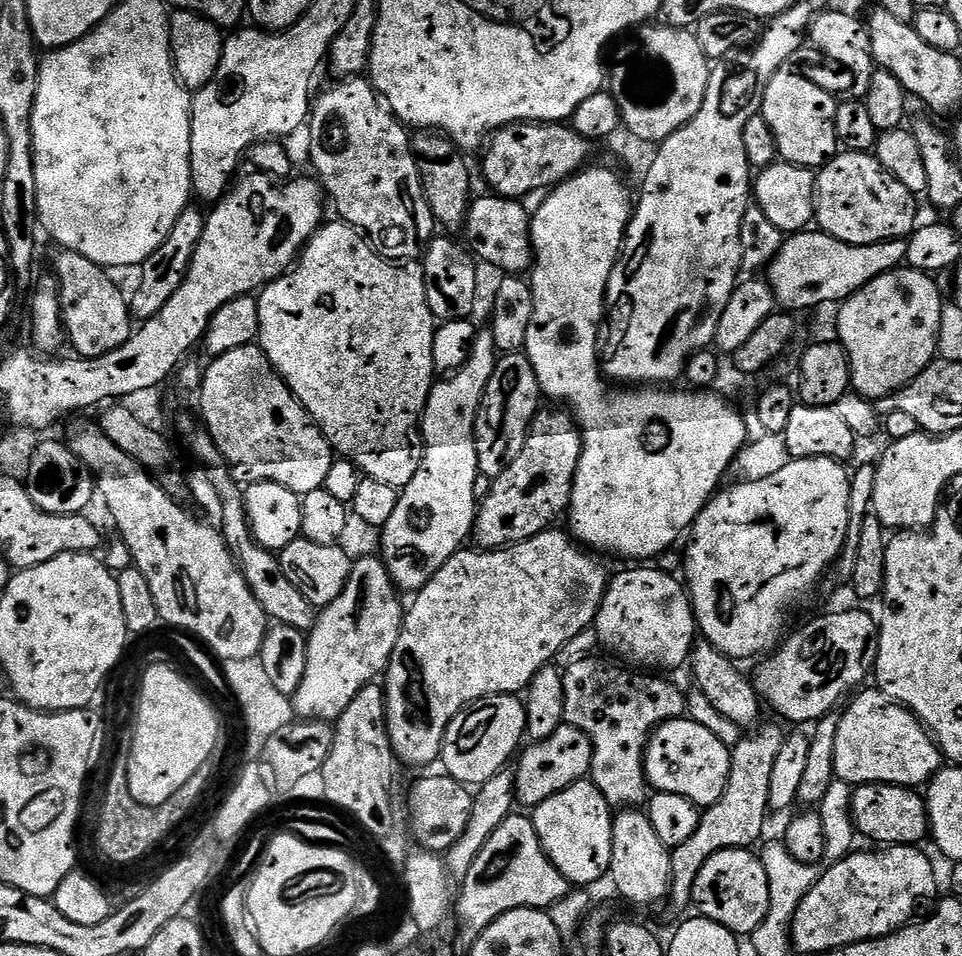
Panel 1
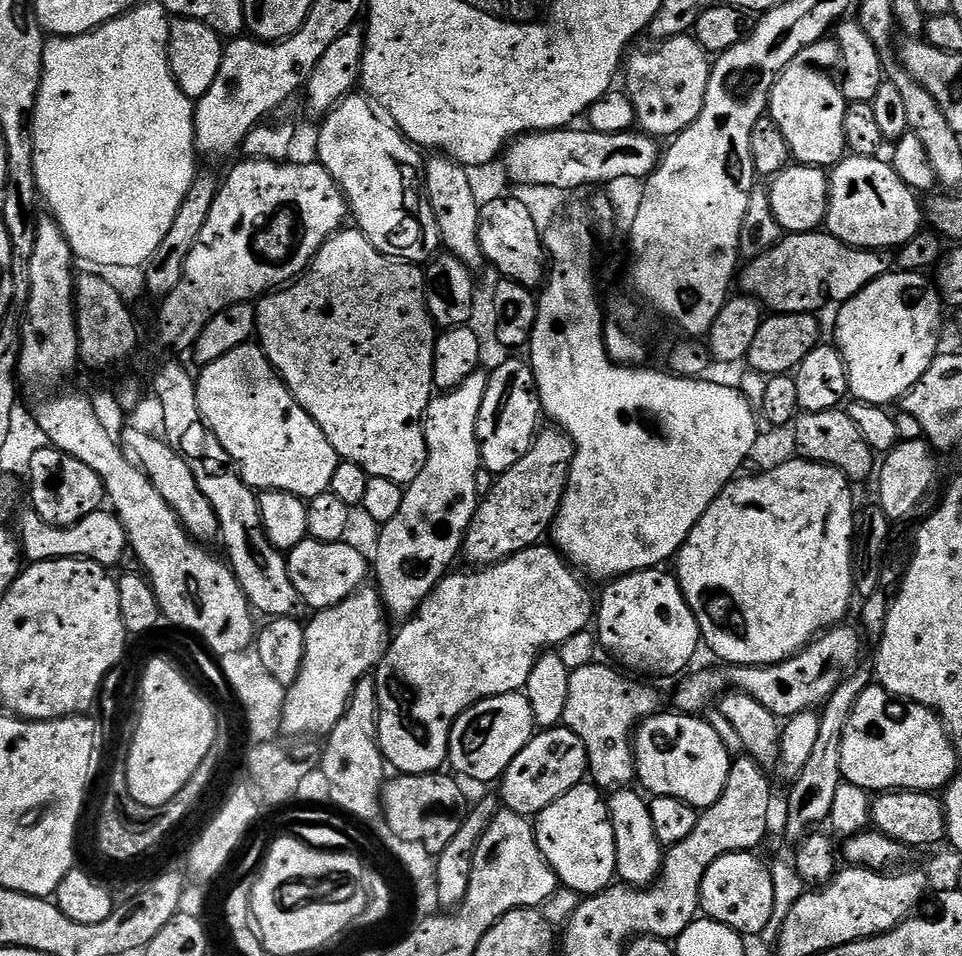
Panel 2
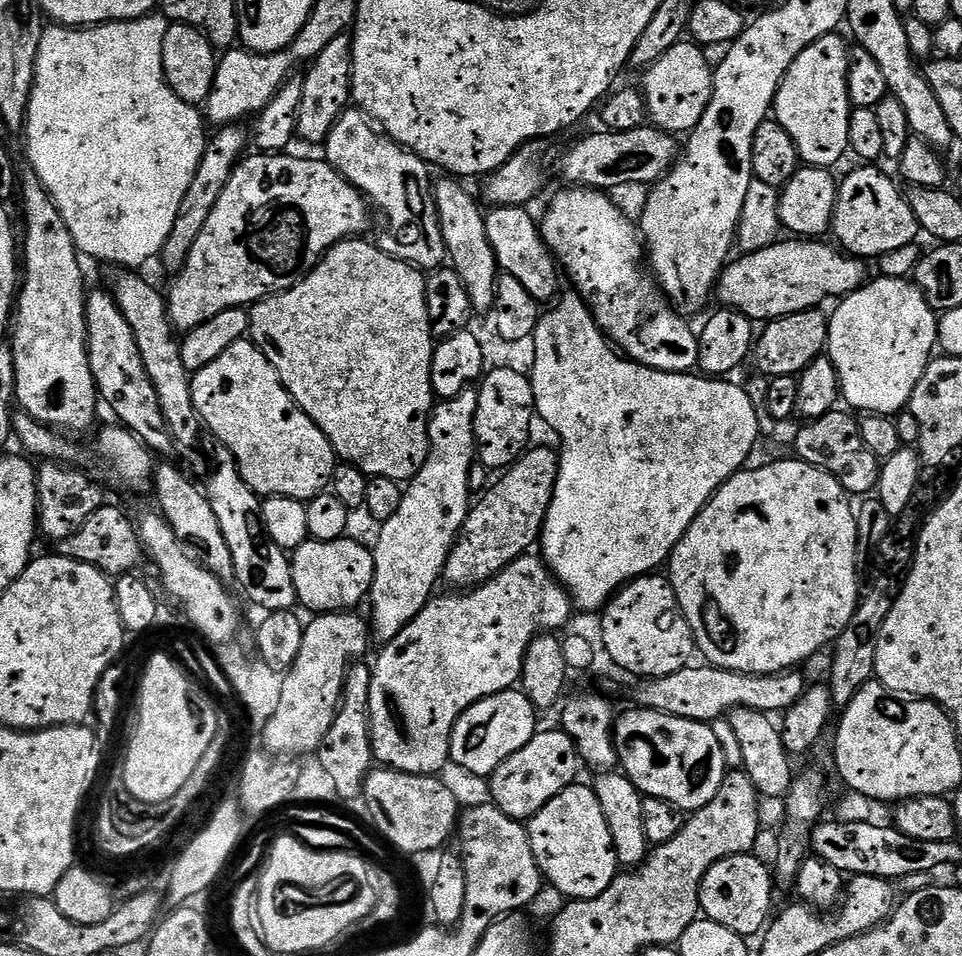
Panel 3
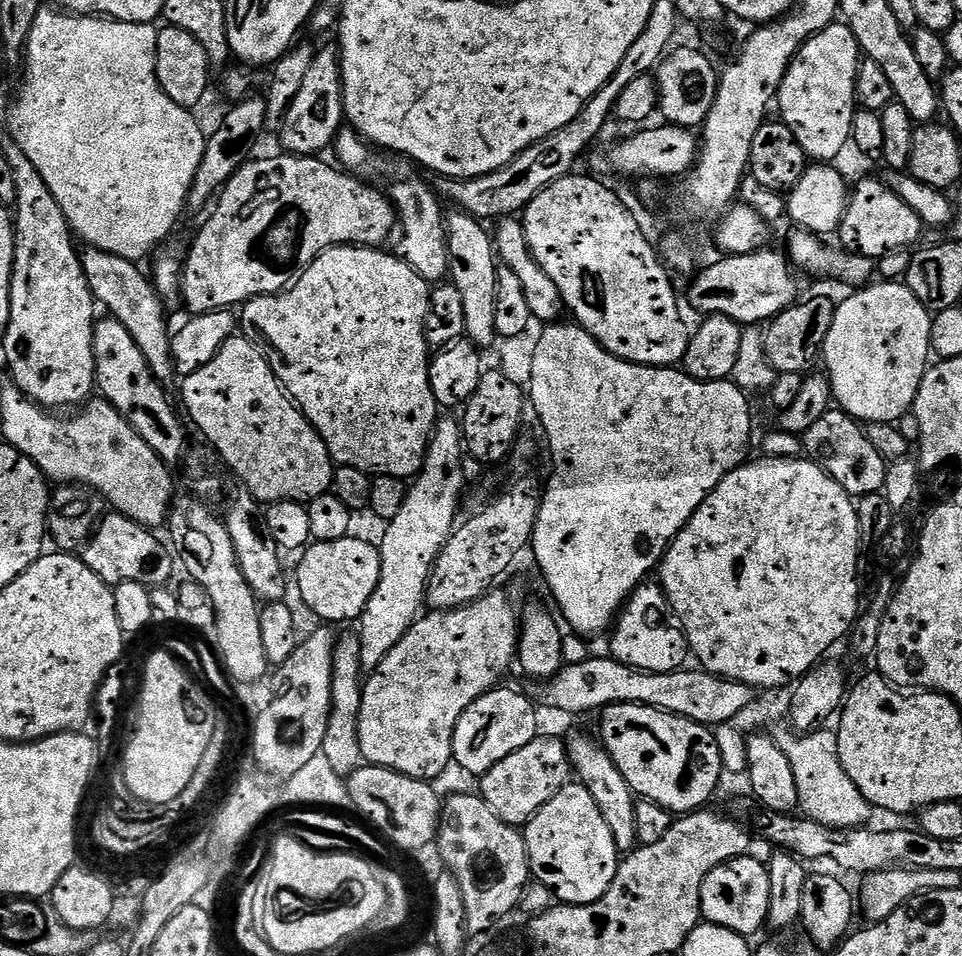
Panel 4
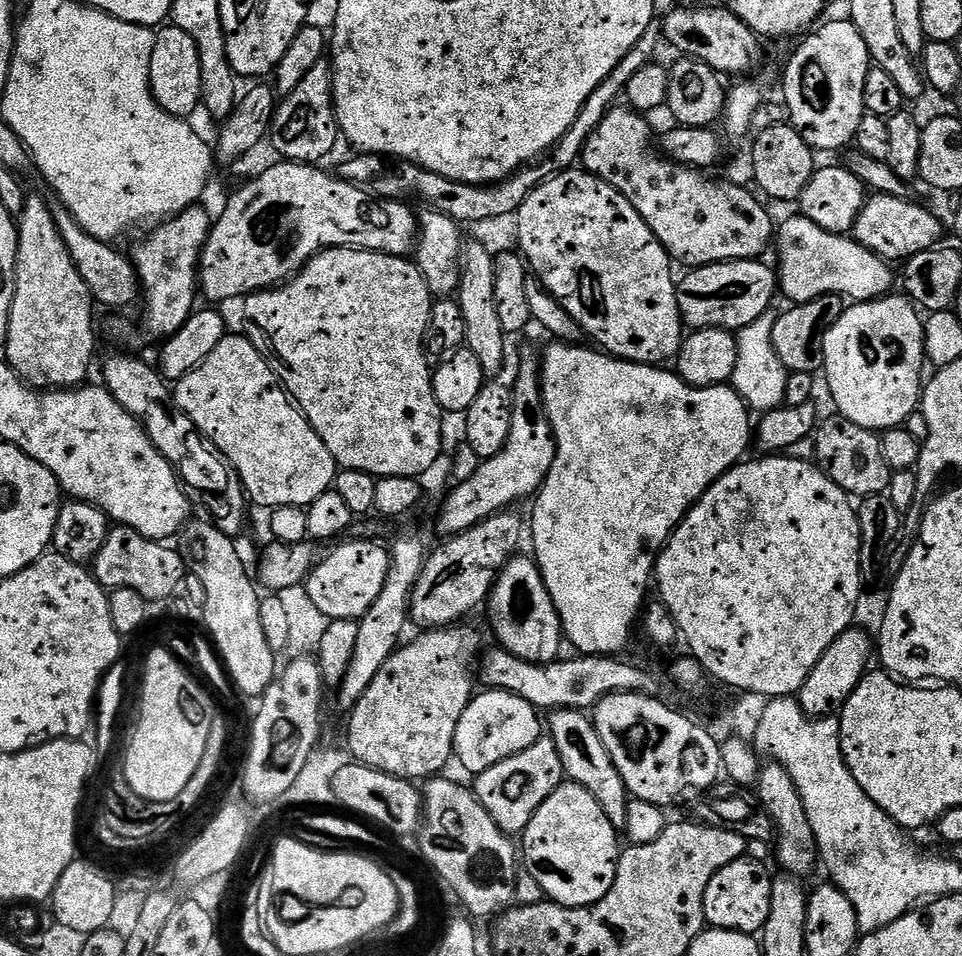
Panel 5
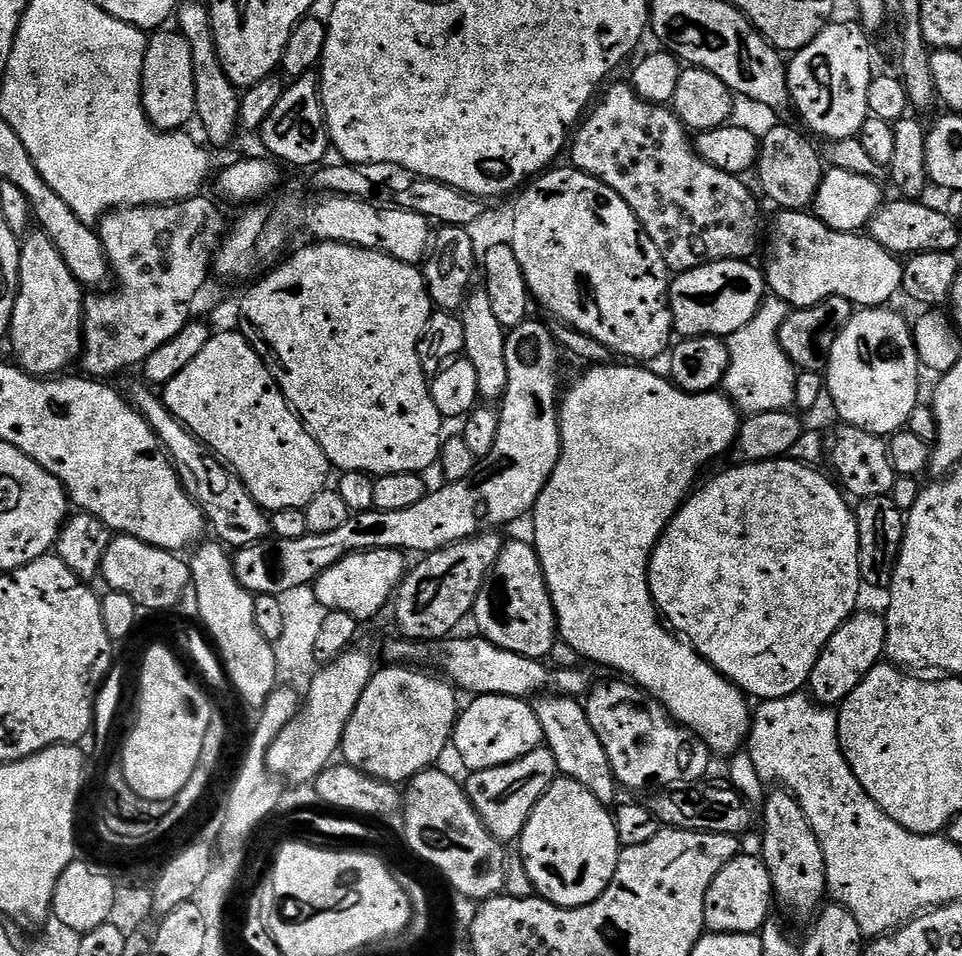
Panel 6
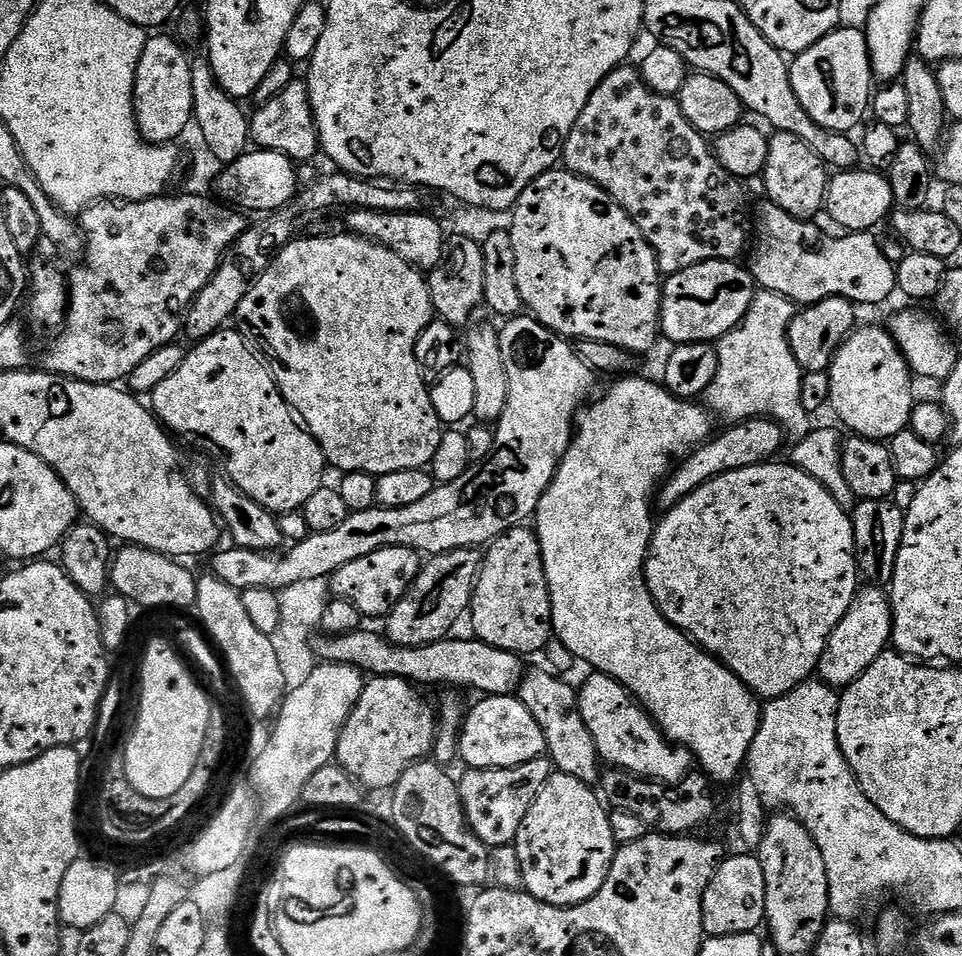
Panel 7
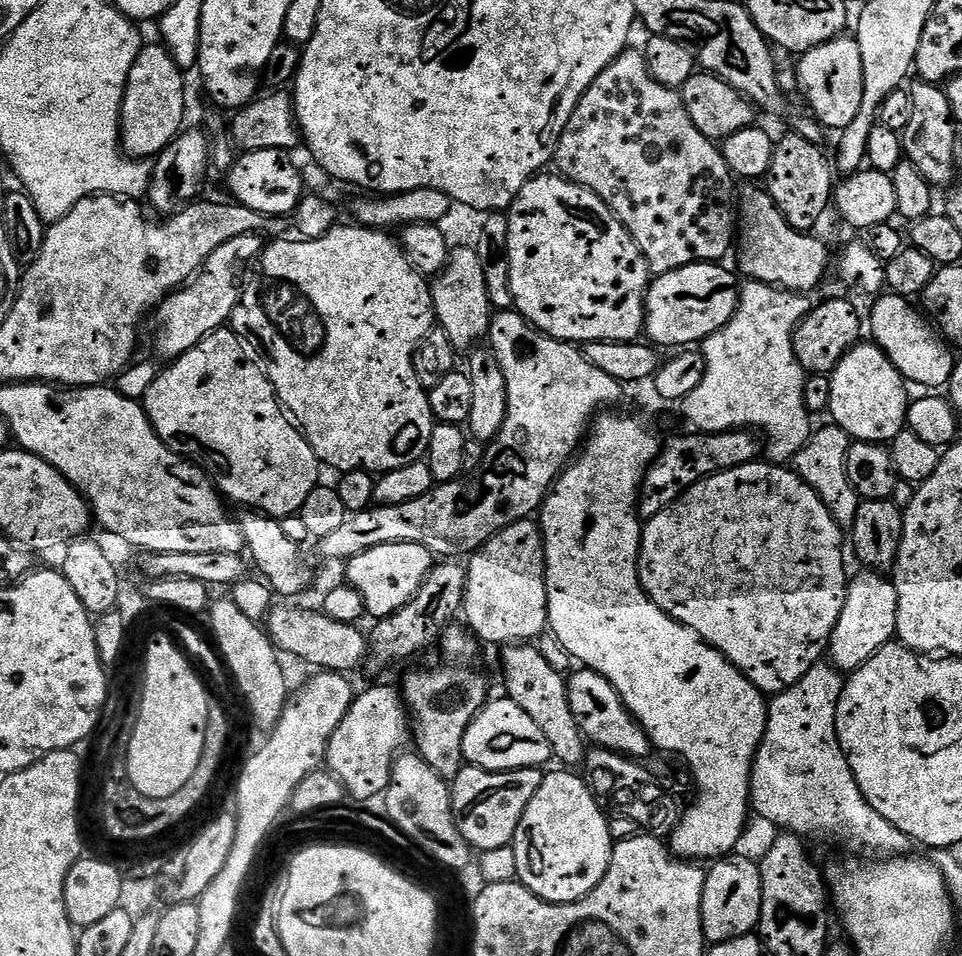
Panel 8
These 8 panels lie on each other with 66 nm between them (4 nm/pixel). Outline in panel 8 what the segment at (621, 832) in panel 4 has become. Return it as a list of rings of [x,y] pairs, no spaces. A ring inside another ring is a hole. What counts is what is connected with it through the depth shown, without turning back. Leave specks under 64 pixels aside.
[[[531,643],[514,644],[505,647],[503,652],[504,684],[508,687],[507,699],[514,701],[518,706],[522,706],[522,710],[526,710],[526,714],[530,714],[530,718],[534,718],[534,723],[538,725],[538,730],[542,730],[542,734],[546,734],[546,742],[550,742],[553,757],[557,761],[560,759],[564,763],[561,765],[583,765],[586,755],[586,741],[580,734],[578,722],[574,722],[574,710],[570,710],[568,685],[565,677],[556,672],[554,666],[550,666],[550,662],[546,662],[546,658],[542,658],[539,647],[533,646]]]

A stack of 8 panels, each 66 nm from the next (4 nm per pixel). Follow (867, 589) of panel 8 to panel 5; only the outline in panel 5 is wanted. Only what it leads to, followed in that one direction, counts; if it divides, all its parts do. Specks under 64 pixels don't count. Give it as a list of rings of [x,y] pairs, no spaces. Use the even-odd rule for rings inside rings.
[[[859,626],[848,628],[833,644],[828,647],[826,654],[818,658],[814,670],[806,678],[806,682],[800,687],[798,699],[802,710],[810,717],[823,718],[836,716],[845,702],[854,694],[854,690],[860,684],[869,671],[868,659],[874,656],[874,640],[867,636]]]

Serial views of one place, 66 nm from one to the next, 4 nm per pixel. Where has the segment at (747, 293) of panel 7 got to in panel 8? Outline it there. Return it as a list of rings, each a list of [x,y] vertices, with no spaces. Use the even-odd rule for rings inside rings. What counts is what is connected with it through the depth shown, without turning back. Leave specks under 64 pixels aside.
[[[720,262],[710,264],[691,264],[682,266],[678,270],[670,270],[666,274],[655,277],[649,283],[648,296],[644,300],[644,332],[647,339],[653,345],[660,344],[684,344],[680,346],[696,346],[707,339],[708,336],[722,330],[730,322],[730,318],[736,313],[736,307],[740,301],[741,281],[737,273],[732,272]]]

